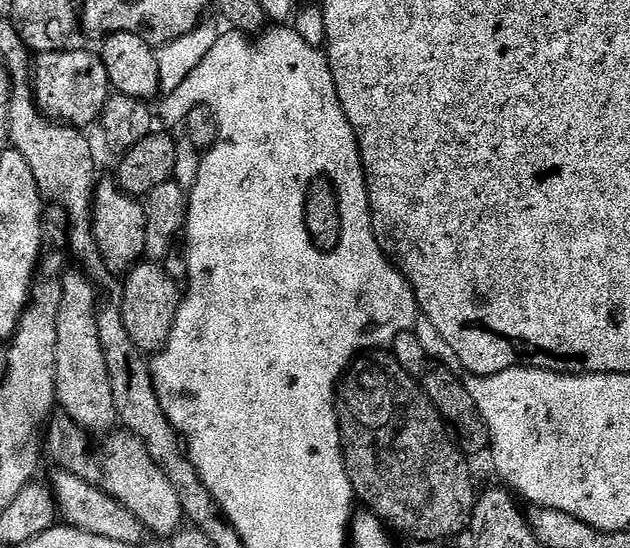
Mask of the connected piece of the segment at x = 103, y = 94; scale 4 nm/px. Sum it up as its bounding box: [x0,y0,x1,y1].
[34,47,114,127]

